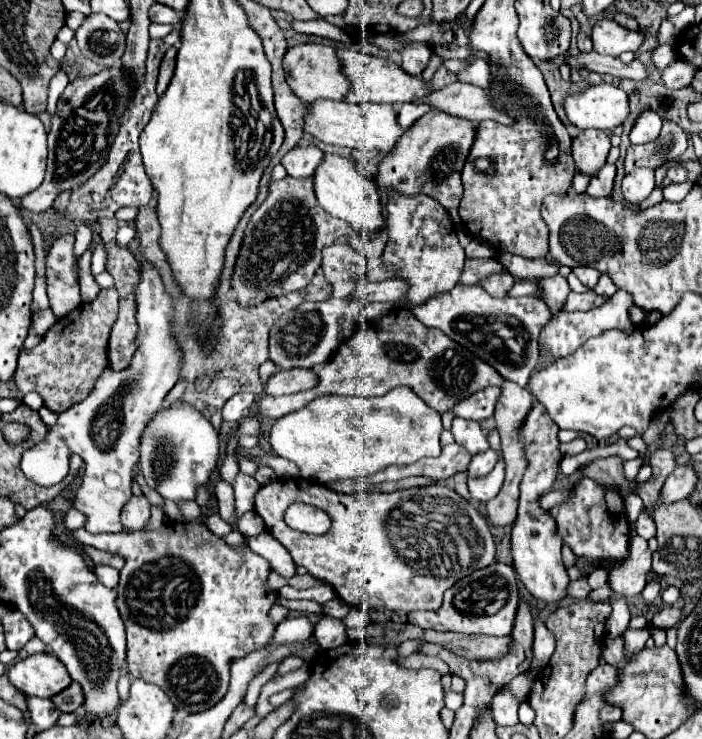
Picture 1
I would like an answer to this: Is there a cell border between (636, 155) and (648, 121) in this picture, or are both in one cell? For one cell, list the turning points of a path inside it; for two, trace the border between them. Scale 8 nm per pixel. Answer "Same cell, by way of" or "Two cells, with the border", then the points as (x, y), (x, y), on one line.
Two cells, with the border (632, 145), (645, 145), (648, 143), (655, 143), (659, 139), (659, 134), (661, 133), (663, 127), (662, 119)

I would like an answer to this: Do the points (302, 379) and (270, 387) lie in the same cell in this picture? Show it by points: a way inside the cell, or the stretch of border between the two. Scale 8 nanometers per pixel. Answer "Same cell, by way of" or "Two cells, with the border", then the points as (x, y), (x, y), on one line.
Same cell, by way of (287, 389)

